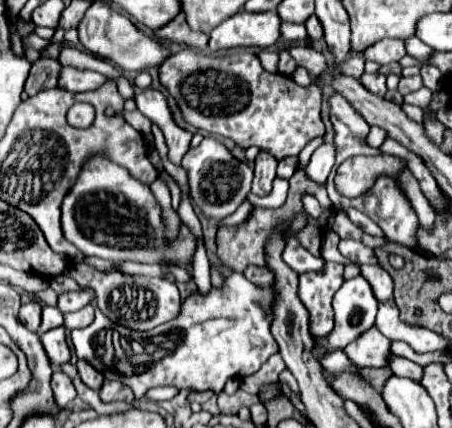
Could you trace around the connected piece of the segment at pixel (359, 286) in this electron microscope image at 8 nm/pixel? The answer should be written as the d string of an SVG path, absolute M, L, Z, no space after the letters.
M357 275L355 279L349 279L341 285L341 289L335 293L335 299L333 299L333 309L335 309L335 329L331 331L331 335L327 337L319 337L315 341L315 347L313 347L313 353L317 359L321 359L321 355L325 355L325 351L331 351L331 349L343 349L347 347L353 339L357 339L359 335L363 335L367 329L373 327L375 323L375 315L377 315L377 299L369 287L369 283Z

